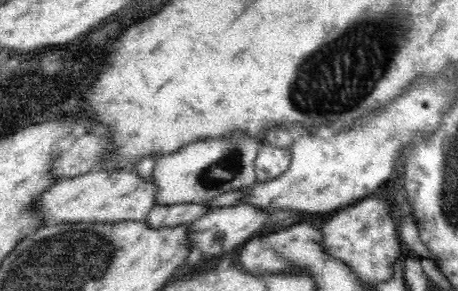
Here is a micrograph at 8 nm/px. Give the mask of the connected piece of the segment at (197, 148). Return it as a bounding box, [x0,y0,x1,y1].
[152,133,264,205]

